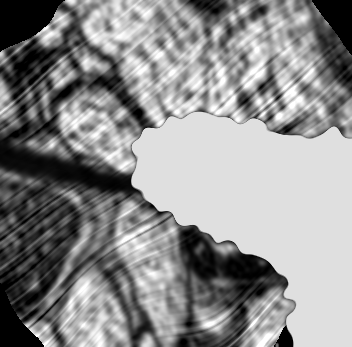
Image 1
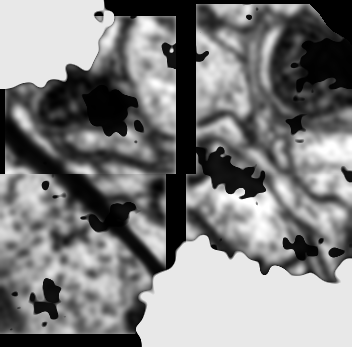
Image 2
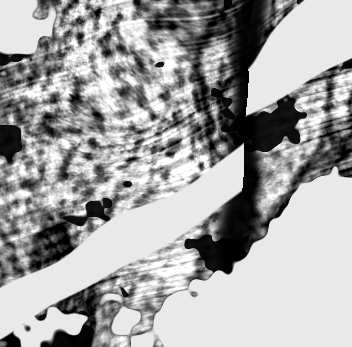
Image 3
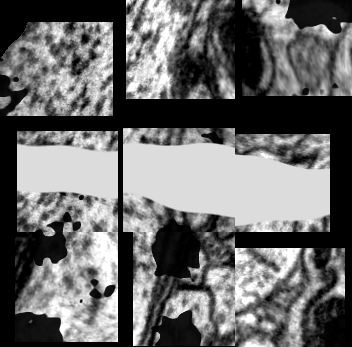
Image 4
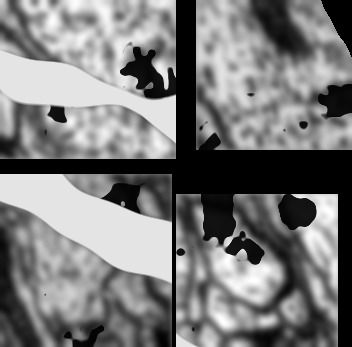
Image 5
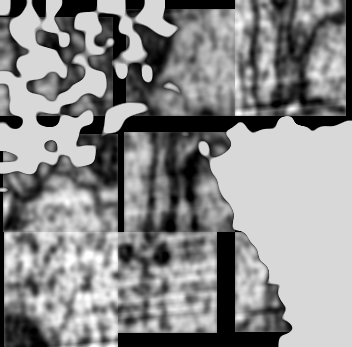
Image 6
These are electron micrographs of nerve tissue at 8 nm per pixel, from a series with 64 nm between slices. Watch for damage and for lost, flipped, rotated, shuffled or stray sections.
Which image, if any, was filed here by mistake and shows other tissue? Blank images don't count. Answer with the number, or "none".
none

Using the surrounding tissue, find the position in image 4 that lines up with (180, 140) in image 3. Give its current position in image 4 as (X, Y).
(133, 211)

